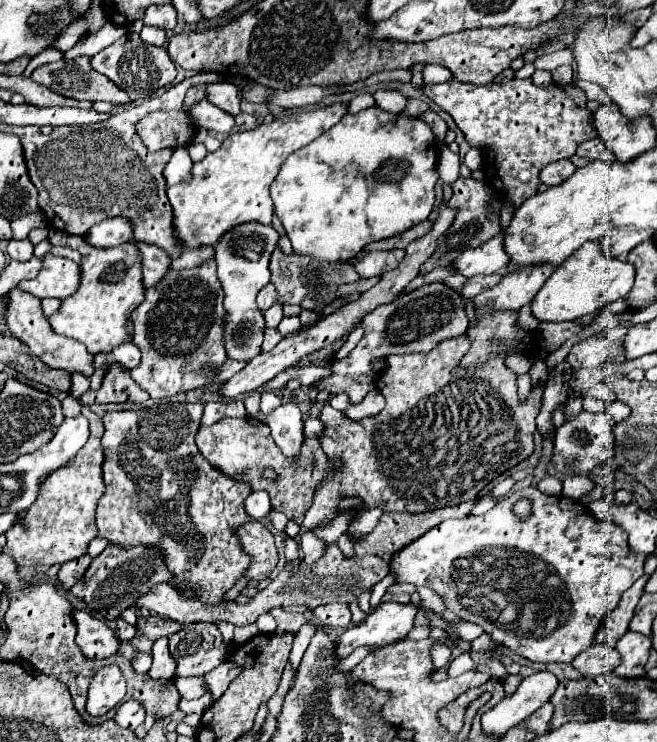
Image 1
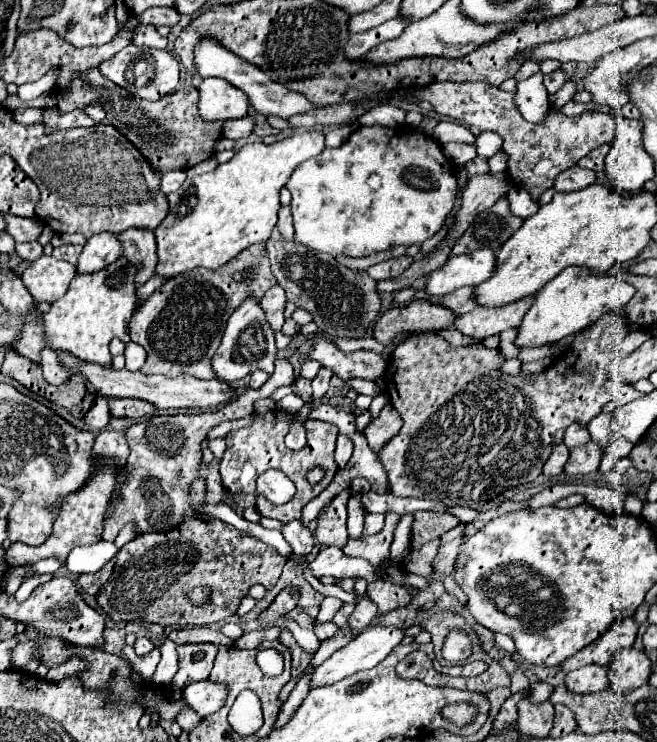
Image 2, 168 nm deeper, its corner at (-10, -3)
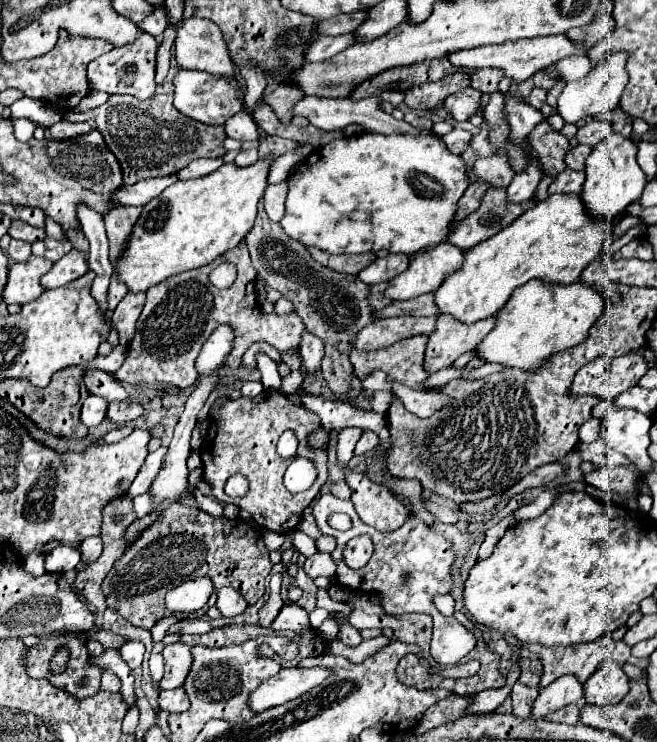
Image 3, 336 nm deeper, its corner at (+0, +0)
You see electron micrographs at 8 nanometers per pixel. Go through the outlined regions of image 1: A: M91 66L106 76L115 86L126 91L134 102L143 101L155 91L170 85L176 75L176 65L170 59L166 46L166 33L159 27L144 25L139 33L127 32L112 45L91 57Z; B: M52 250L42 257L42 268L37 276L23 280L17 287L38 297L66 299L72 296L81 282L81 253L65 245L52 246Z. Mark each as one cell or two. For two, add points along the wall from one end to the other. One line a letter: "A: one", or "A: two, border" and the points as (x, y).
A: two, border (139, 34), (139, 38), (143, 42), (156, 46), (165, 45)
B: two, border (49, 253), (63, 256), (78, 263)

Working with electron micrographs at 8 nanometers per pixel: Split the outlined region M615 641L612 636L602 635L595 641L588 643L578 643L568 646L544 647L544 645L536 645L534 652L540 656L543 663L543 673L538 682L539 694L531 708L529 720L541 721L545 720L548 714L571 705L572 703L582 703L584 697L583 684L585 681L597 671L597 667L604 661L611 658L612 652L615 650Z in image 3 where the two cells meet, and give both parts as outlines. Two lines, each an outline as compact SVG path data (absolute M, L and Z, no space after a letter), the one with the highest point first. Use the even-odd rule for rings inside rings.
M602 635L595 641L568 646L544 647L536 645L534 652L543 663L543 673L538 682L539 690L550 686L550 683L564 675L574 675L580 683L597 671L597 667L611 658L615 650L612 636Z
M568 674L550 683L550 686L539 690L537 699L531 708L529 720L545 720L548 714L571 705L572 703L582 703L584 697L583 683Z

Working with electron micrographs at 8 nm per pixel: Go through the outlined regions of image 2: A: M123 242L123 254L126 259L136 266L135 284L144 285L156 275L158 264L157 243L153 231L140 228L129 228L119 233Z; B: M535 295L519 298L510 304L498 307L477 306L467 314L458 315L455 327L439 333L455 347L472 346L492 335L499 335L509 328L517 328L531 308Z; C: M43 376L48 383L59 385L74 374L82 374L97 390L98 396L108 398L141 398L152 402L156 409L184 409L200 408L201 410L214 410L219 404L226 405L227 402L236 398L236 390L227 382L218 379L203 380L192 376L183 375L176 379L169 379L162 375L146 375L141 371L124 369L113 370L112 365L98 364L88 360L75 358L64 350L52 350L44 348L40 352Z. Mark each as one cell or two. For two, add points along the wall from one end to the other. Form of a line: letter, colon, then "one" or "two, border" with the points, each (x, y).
A: one
B: two, border (454, 327), (461, 333), (465, 333), (479, 342)
C: two, border (54, 351), (59, 365), (71, 373)

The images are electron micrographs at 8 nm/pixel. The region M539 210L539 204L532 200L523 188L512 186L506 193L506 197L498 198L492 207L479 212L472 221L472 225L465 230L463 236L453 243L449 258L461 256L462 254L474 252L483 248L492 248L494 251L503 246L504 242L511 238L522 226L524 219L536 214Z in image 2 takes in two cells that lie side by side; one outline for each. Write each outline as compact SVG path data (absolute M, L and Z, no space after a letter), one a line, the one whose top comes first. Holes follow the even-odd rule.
M512 186L511 190L506 193L506 198L509 203L509 209L514 216L526 219L539 210L539 204L532 200L523 188Z
M501 196L492 207L478 213L463 236L453 243L449 258L483 248L495 251L518 231L523 222L523 218L511 214L507 198Z

